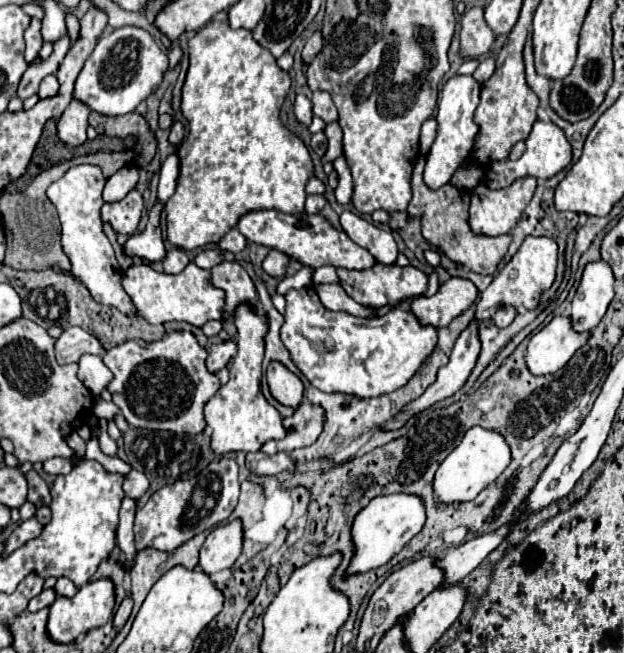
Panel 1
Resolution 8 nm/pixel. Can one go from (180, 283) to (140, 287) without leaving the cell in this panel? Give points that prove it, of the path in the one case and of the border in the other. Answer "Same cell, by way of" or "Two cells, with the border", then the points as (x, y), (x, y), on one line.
Same cell, by way of (161, 292)

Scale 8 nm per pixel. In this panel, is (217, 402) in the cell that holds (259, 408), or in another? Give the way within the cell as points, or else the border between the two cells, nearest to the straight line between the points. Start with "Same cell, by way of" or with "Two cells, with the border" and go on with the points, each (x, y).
Same cell, by way of (232, 426), (228, 415)

